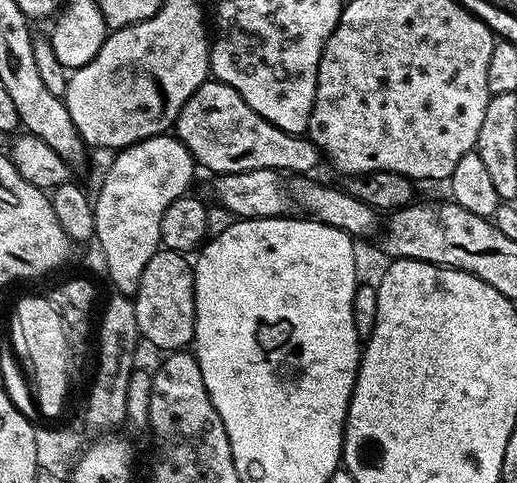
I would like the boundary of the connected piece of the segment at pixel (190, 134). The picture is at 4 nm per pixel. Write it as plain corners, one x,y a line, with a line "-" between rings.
207,79
190,96
188,103
184,103
176,122
176,136
184,143
184,147
188,147
195,162
201,168
203,165
204,168
211,169
211,174
214,175
253,169
276,169
286,175
310,175
320,162
319,151
309,136
280,131
280,127
268,123
268,119
256,115
256,111
252,111
252,107
248,107
248,103
244,103
236,91
232,91
232,87
213,79

